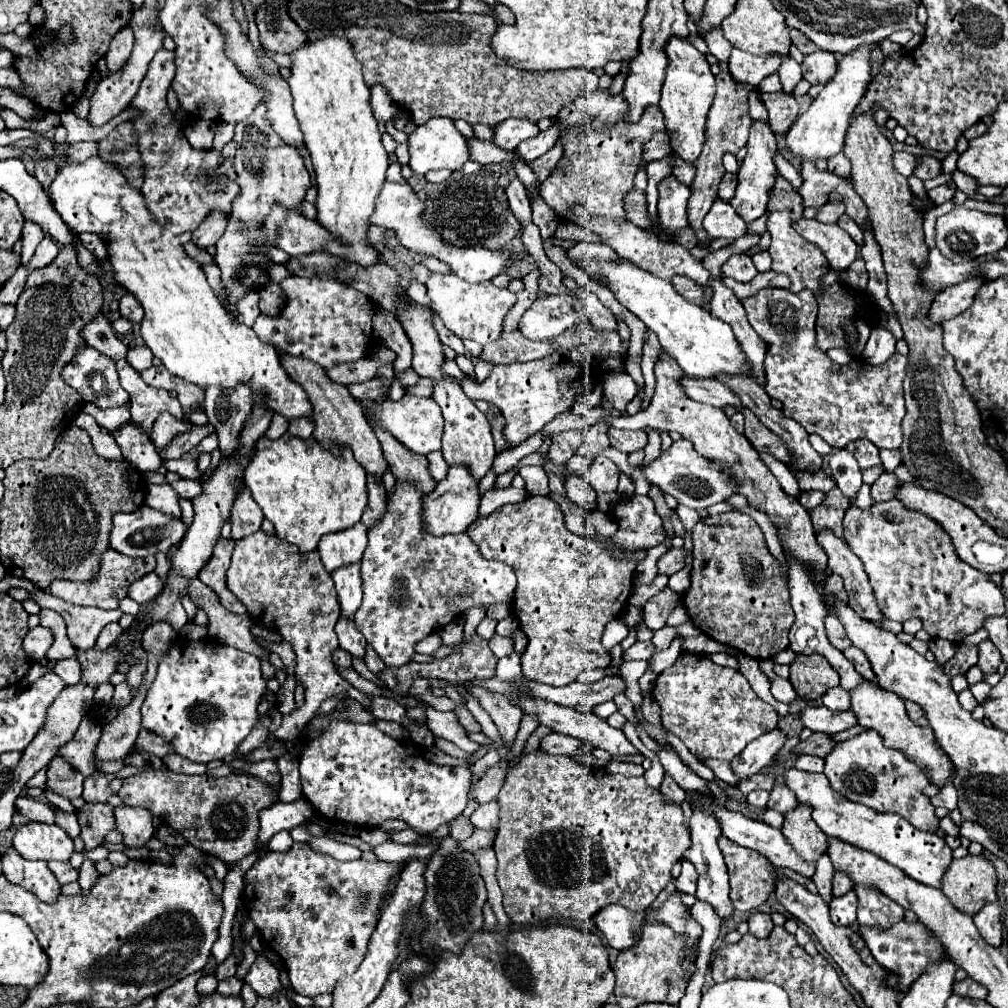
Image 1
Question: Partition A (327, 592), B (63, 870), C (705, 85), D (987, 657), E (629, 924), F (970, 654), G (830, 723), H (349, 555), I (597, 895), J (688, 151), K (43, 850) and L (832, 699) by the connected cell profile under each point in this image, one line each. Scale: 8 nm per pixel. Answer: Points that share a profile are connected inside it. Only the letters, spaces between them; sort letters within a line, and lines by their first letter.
A
B
C J
D
E
F
G
H
I
K
L

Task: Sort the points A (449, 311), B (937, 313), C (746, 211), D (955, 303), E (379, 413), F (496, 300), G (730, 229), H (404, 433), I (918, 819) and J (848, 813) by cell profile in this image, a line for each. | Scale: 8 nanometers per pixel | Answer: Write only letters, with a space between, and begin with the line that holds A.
A F
B D
C
E H
G
I
J

